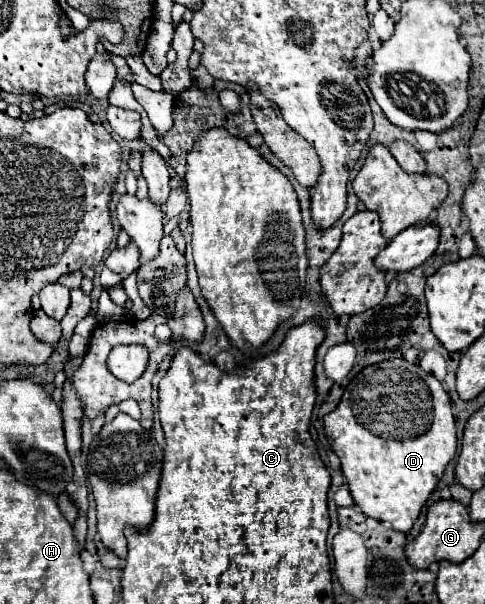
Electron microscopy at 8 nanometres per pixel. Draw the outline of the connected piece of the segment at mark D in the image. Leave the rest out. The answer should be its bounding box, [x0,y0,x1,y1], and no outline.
[324,359,456,531]

